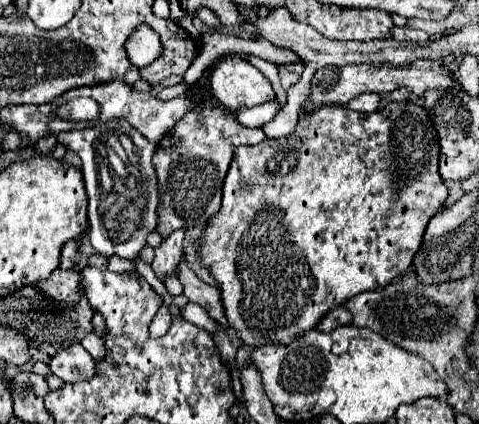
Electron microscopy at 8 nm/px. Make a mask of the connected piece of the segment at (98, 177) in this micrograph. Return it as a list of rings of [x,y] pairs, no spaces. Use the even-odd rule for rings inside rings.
[[[111,120],[97,124],[95,128],[61,132],[57,134],[57,140],[83,160],[83,180],[89,198],[89,240],[93,248],[103,256],[117,254],[133,260],[145,246],[147,234],[157,224],[155,210],[159,204],[159,192],[157,176],[151,166],[151,156],[157,144],[143,138],[125,120]]]

